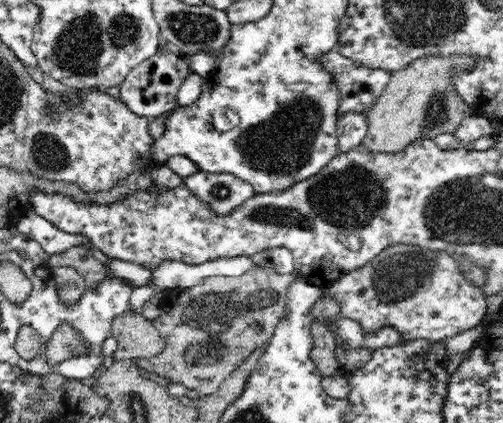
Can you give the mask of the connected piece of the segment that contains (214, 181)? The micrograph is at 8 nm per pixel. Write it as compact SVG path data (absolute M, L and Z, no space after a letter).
M199 171L184 178L191 194L206 204L215 214L227 216L257 192L253 186L229 173Z

